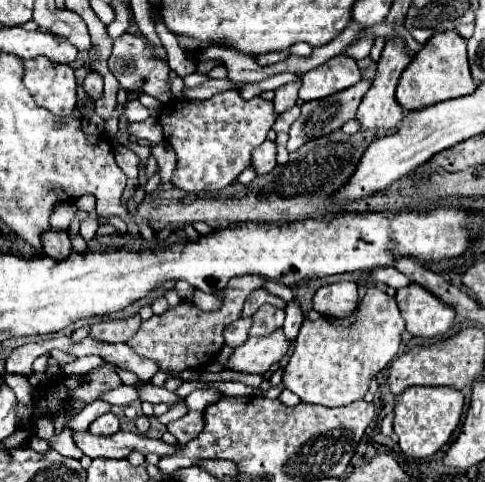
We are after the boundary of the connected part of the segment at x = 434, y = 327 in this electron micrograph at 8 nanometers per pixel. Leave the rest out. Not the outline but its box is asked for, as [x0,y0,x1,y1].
[396,284,456,338]

